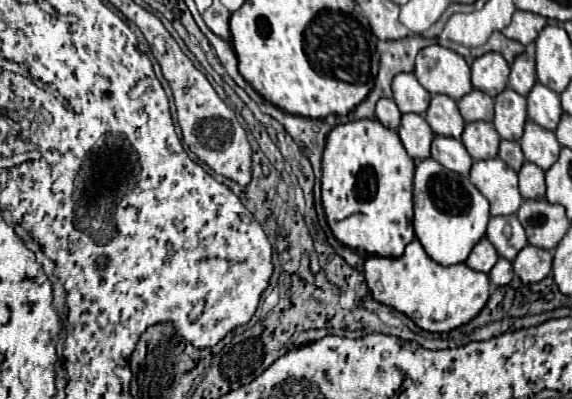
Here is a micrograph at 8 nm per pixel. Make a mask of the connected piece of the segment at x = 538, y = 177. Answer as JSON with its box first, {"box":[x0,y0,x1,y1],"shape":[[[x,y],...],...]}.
{"box":[518,162,546,200],"shape":[[[524,162],[520,172],[518,172],[518,180],[520,180],[520,194],[528,200],[540,200],[544,198],[546,192],[546,184],[544,184],[544,170],[532,162]]]}

